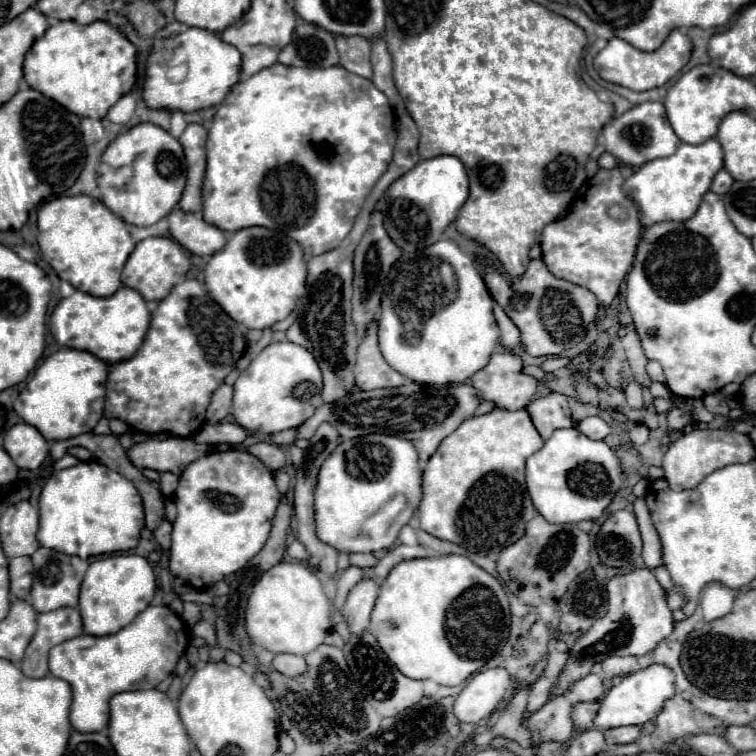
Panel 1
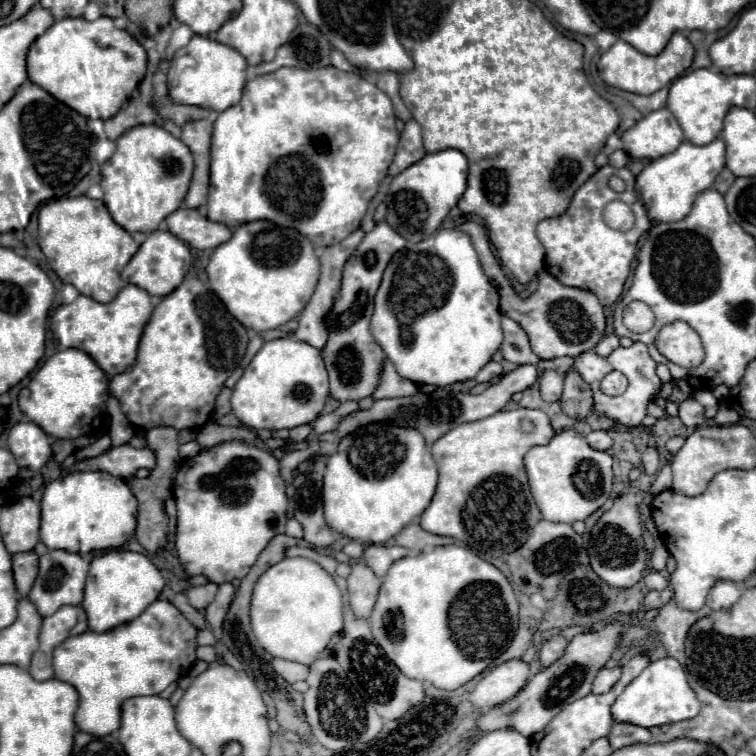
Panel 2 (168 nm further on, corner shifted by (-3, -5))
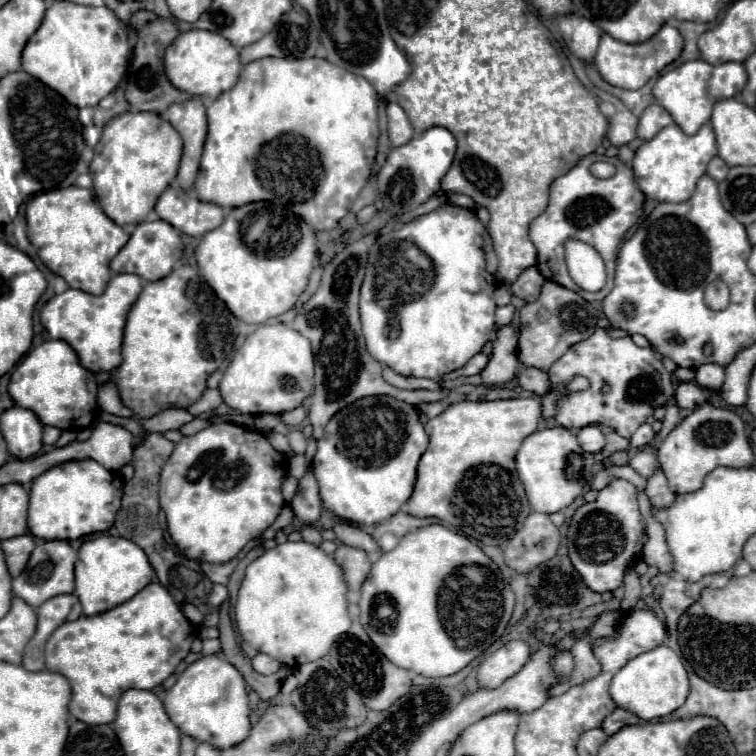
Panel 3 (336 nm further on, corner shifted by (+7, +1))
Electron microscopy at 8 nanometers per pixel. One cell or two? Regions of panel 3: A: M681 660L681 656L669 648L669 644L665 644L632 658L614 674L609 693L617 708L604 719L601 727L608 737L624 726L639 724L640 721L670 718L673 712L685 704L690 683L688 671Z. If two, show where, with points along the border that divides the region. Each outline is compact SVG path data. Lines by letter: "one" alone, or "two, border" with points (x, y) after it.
A: two, border (617, 707), (624, 707), (632, 711), (641, 720)

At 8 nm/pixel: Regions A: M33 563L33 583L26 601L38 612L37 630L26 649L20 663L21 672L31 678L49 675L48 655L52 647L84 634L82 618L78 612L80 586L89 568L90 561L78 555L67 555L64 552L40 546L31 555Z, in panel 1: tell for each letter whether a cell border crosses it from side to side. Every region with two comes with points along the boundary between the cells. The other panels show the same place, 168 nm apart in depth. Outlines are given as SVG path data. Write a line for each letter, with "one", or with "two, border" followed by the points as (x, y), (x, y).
A: two, border (77, 608), (61, 606), (38, 613)

